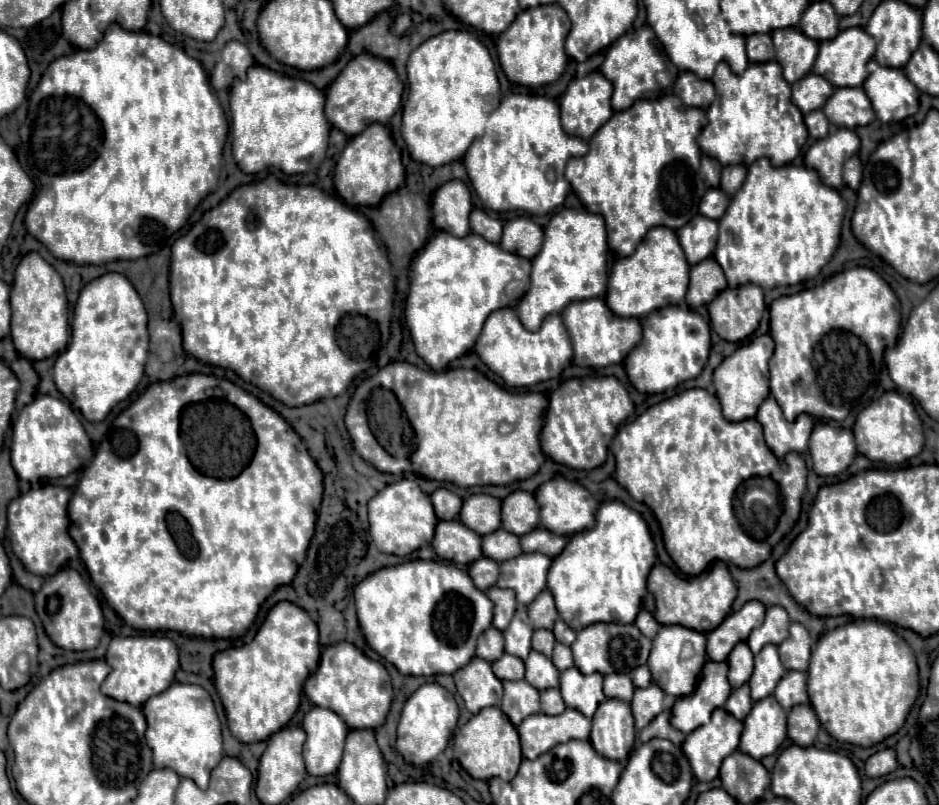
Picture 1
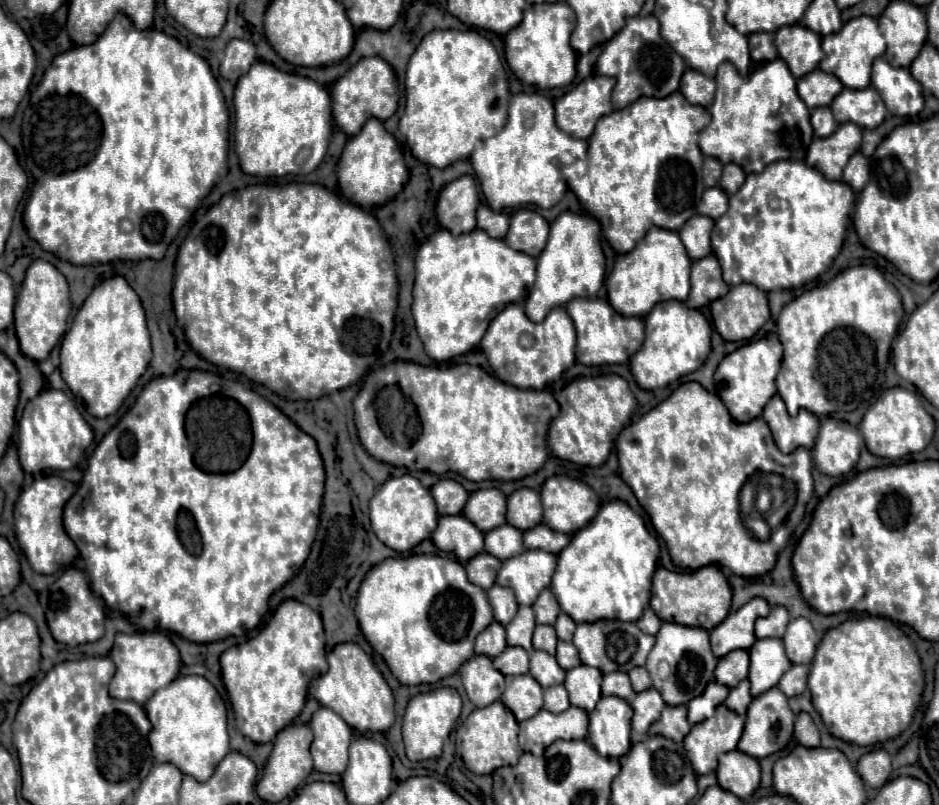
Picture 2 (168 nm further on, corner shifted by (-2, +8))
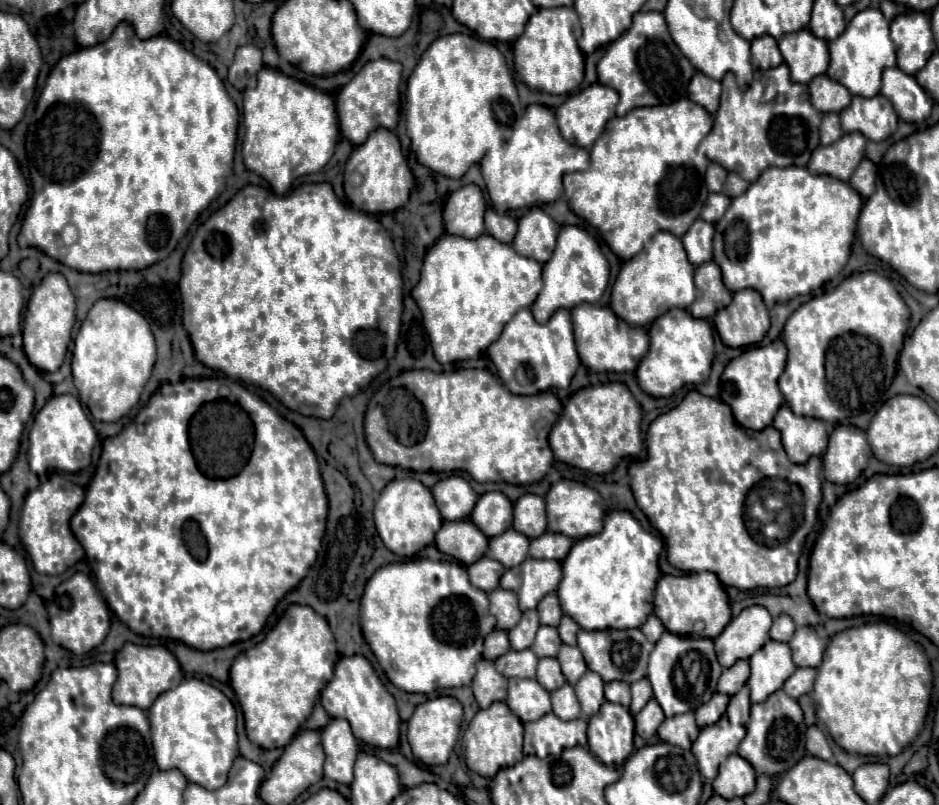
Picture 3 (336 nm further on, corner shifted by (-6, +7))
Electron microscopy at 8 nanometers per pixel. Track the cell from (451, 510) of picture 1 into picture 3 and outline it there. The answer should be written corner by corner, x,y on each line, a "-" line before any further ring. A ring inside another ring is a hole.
458,475
438,481
432,487
432,495
444,521
468,519
468,513
472,513
472,505
476,505
478,497
472,485

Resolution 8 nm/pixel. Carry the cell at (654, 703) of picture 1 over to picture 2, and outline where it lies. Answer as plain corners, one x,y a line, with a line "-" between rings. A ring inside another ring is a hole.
656,688
638,692
636,698
632,700
632,710
634,710
632,730
638,734
646,734
650,724
660,718
660,712
664,710
664,706
666,704
664,704
660,692
656,692

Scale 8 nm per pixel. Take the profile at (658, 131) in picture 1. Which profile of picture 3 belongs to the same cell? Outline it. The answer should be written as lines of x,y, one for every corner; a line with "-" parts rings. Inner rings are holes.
686,97
674,101
672,105
638,107
624,117
610,119
606,131
590,149
590,169
564,175
564,191
570,211
588,221
604,237
608,247
624,261
632,259
658,231
668,231
682,237
702,211
702,177
692,165
692,157
710,129
712,117
708,111

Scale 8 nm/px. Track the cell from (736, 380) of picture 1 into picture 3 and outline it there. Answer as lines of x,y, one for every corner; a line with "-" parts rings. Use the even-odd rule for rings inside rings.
776,339
766,347
754,347
732,359
720,379
720,399
732,409
736,421
748,429
760,431
772,423
776,409
784,405
784,397
778,389
778,377
786,365
786,345

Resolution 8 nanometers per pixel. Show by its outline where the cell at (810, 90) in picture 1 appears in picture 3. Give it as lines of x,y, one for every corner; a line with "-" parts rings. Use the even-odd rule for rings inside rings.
820,75
810,83
810,101
822,113
840,113
852,101
850,91
832,81
828,75

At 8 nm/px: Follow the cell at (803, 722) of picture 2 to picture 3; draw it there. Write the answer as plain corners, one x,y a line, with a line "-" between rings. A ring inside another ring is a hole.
816,725
808,727
808,731
806,731
806,751
814,757
824,759
824,761
832,759
832,749
830,749
824,733

